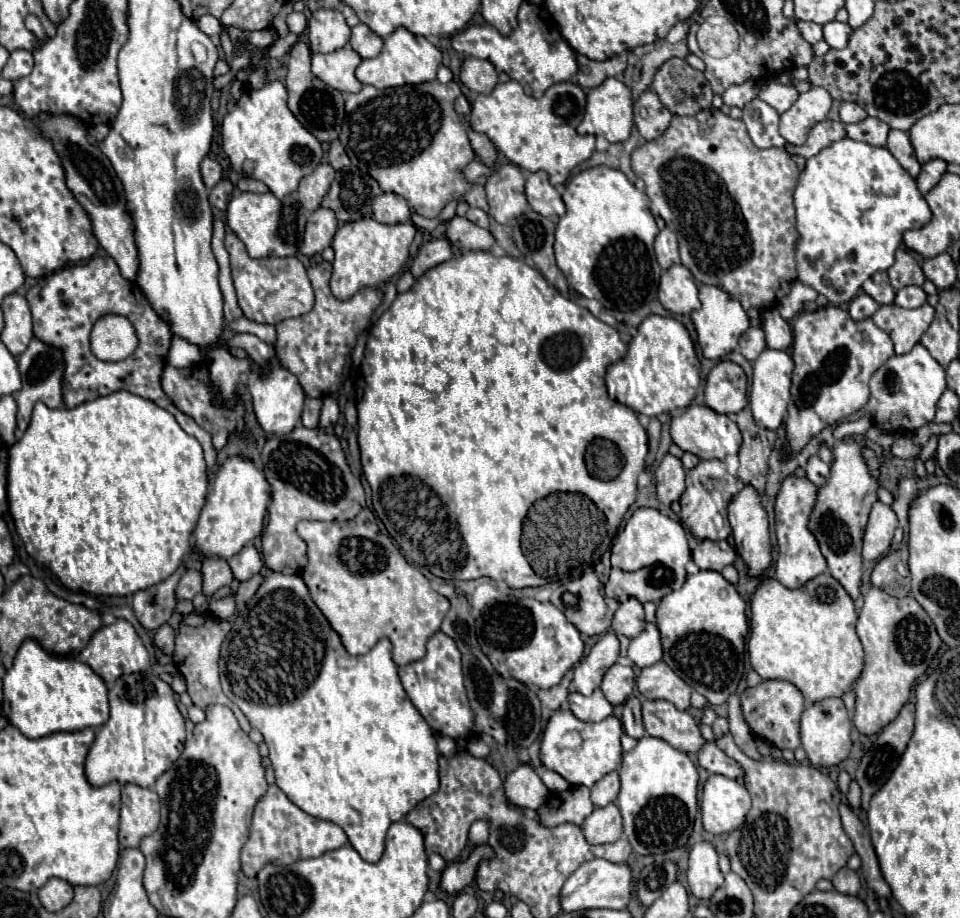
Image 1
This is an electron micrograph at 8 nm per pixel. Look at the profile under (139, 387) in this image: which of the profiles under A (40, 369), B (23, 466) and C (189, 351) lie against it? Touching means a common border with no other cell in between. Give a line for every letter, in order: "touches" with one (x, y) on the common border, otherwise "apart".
A: touches (63, 363)
B: touches (157, 406)
C: touches (168, 350)

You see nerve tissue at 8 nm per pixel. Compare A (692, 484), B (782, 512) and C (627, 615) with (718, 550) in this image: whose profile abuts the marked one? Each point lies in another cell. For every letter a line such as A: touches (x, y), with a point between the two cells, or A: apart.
A: touches (714, 539)
B: apart
C: apart

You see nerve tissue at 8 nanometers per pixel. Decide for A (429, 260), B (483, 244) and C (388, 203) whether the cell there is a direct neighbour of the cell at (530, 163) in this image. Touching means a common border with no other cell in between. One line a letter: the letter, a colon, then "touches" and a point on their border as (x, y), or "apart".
A: apart
B: apart
C: apart

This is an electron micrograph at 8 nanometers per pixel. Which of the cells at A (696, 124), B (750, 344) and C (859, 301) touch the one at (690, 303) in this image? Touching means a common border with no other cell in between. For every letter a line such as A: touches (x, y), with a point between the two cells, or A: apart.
A: touches (690, 271)
B: apart
C: apart

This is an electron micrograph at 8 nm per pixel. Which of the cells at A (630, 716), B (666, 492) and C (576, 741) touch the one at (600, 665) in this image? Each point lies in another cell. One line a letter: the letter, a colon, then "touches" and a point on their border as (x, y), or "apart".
A: apart
B: apart
C: apart

